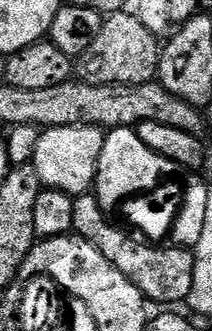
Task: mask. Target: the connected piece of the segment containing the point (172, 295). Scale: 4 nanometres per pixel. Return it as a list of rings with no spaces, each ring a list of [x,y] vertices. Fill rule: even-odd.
[[[86,193],[74,198],[75,221],[73,231],[86,239],[131,285],[135,285],[145,294],[146,300],[157,303],[181,303],[184,304],[191,293],[191,285],[195,281],[196,254],[190,248],[178,247],[176,245],[158,245],[144,238],[132,239],[124,228],[112,224],[108,220],[106,211],[102,209],[96,194]]]

